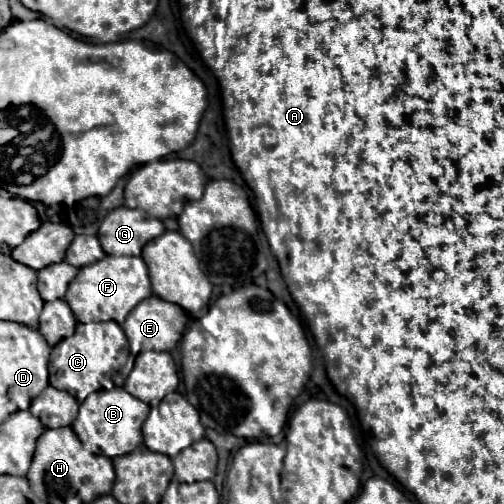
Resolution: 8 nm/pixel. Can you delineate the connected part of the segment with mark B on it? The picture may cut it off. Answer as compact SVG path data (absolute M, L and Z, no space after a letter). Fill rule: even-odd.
M111 388L111 390L101 390L93 392L85 398L85 402L79 408L77 420L71 424L75 434L79 436L81 444L85 450L93 454L105 454L109 458L129 454L133 452L143 436L141 436L141 424L145 422L145 416L149 414L149 404L141 402L139 398L131 396L125 388Z

